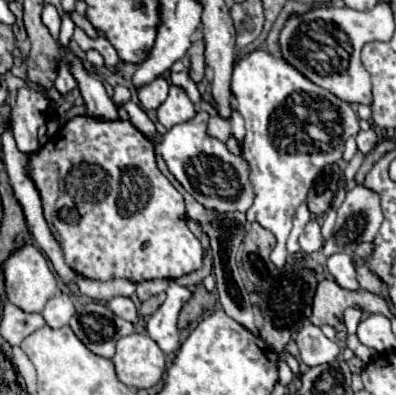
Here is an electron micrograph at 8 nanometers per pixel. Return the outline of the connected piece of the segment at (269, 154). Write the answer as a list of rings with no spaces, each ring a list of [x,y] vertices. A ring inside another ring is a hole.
[[[254,50],[236,62],[232,74],[232,94],[236,98],[236,110],[246,122],[246,138],[242,140],[242,150],[244,160],[250,166],[250,182],[254,188],[254,204],[246,212],[246,221],[249,224],[258,222],[276,236],[278,244],[270,258],[276,266],[284,266],[288,258],[286,238],[292,228],[292,214],[306,200],[308,188],[312,186],[318,172],[326,164],[338,162],[344,152],[344,142],[360,132],[358,114],[350,108],[350,104],[312,84],[280,56],[276,58],[266,50]],[[312,106],[320,108],[312,110]],[[314,112],[320,122],[328,124],[332,136],[330,144],[314,144],[310,138],[300,142],[292,136],[302,130],[282,126],[282,118],[286,116],[306,118]]]

